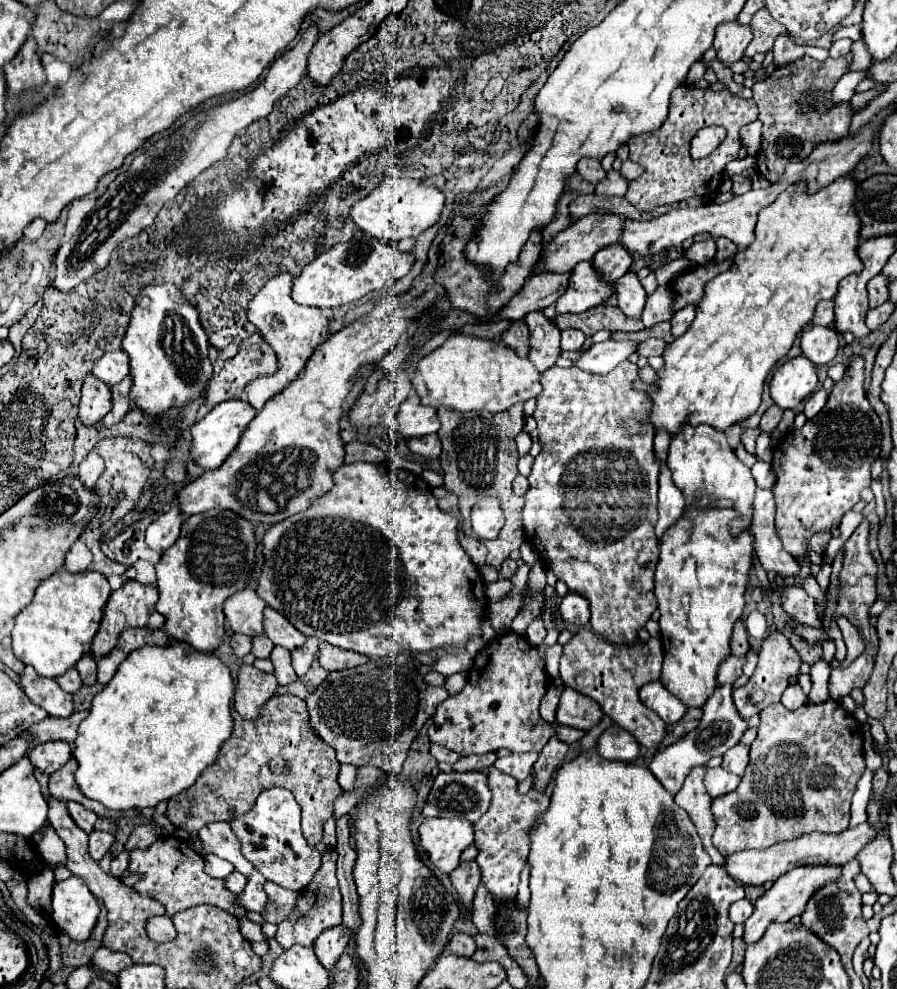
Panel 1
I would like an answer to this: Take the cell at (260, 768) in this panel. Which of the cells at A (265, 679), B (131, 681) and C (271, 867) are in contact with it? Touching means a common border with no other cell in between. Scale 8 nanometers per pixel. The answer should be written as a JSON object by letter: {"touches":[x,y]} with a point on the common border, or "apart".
{"A":{"touches":[257,712]},"B":{"touches":[215,758]},"C":{"touches":[295,801]}}

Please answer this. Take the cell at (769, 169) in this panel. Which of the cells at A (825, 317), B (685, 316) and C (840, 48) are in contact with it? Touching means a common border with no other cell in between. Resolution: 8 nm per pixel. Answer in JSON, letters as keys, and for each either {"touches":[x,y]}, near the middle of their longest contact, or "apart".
{"A":"apart","B":"apart","C":{"touches":[839,56]}}

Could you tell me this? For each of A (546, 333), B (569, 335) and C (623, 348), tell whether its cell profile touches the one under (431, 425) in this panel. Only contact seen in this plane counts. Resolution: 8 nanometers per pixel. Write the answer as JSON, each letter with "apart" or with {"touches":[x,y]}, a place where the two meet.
{"A":"apart","B":"apart","C":"apart"}

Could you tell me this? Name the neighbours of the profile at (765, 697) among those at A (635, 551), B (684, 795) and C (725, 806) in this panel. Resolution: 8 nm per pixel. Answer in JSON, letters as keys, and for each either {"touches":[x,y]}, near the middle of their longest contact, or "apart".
{"A":"apart","B":"apart","C":{"touches":[768,705]}}

